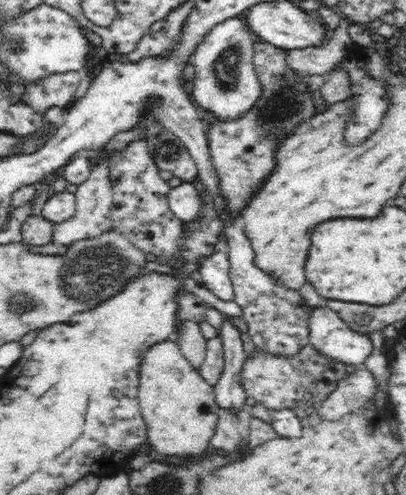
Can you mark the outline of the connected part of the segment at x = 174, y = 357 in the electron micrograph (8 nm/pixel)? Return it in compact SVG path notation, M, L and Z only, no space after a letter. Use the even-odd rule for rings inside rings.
M173 338L149 348L140 365L142 367L138 371L140 375L137 398L147 429L147 446L158 455L191 458L204 456L211 441L210 437L214 435L220 408L215 400L214 387L204 381L199 370L194 370Z

